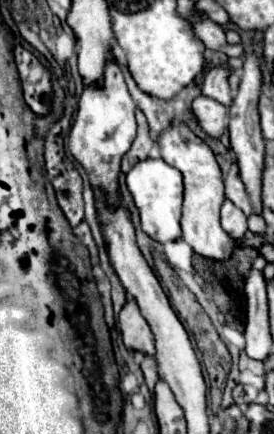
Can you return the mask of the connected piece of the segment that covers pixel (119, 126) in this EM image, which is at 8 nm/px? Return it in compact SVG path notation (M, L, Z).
M106 61L104 65L104 79L102 83L92 83L84 87L84 93L78 101L78 115L70 131L68 139L68 153L76 163L88 171L88 181L94 193L102 191L104 201L100 207L118 209L120 193L118 193L118 173L120 173L120 159L130 149L136 137L136 119L134 119L136 103L130 97L122 71L116 61Z

